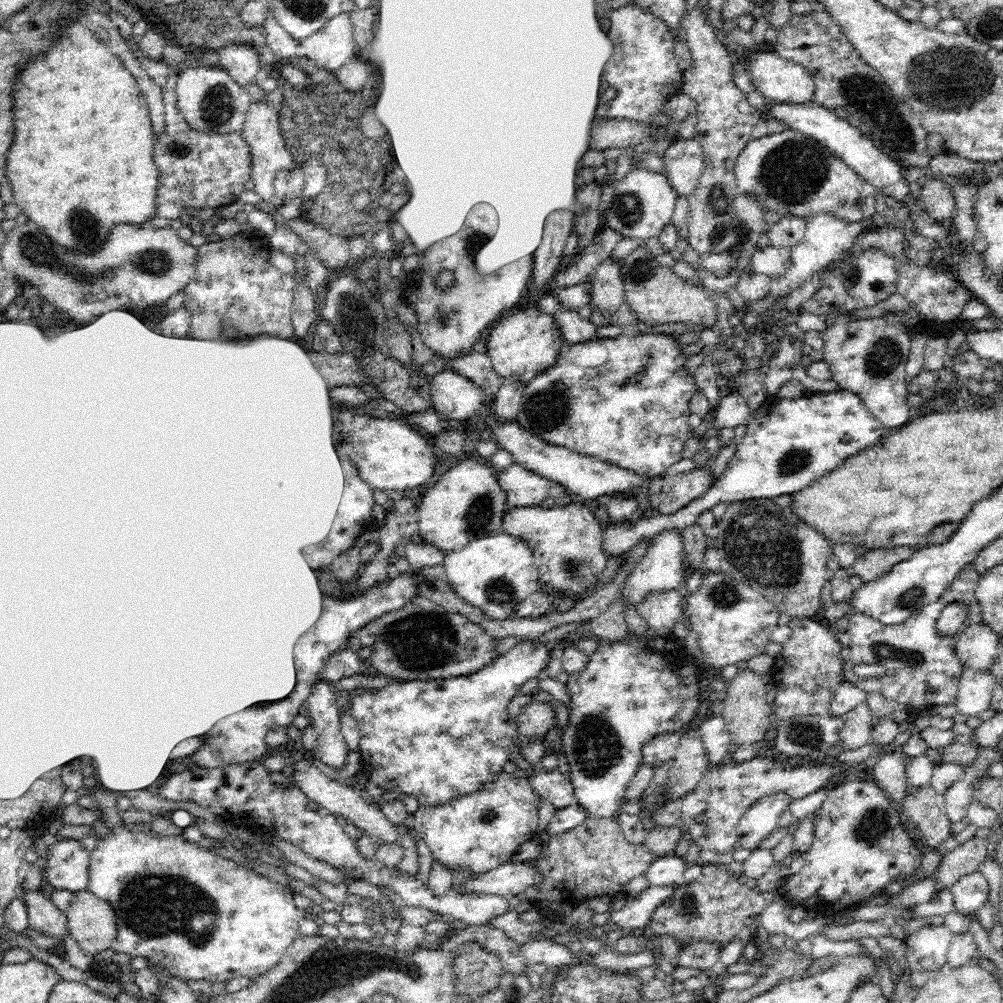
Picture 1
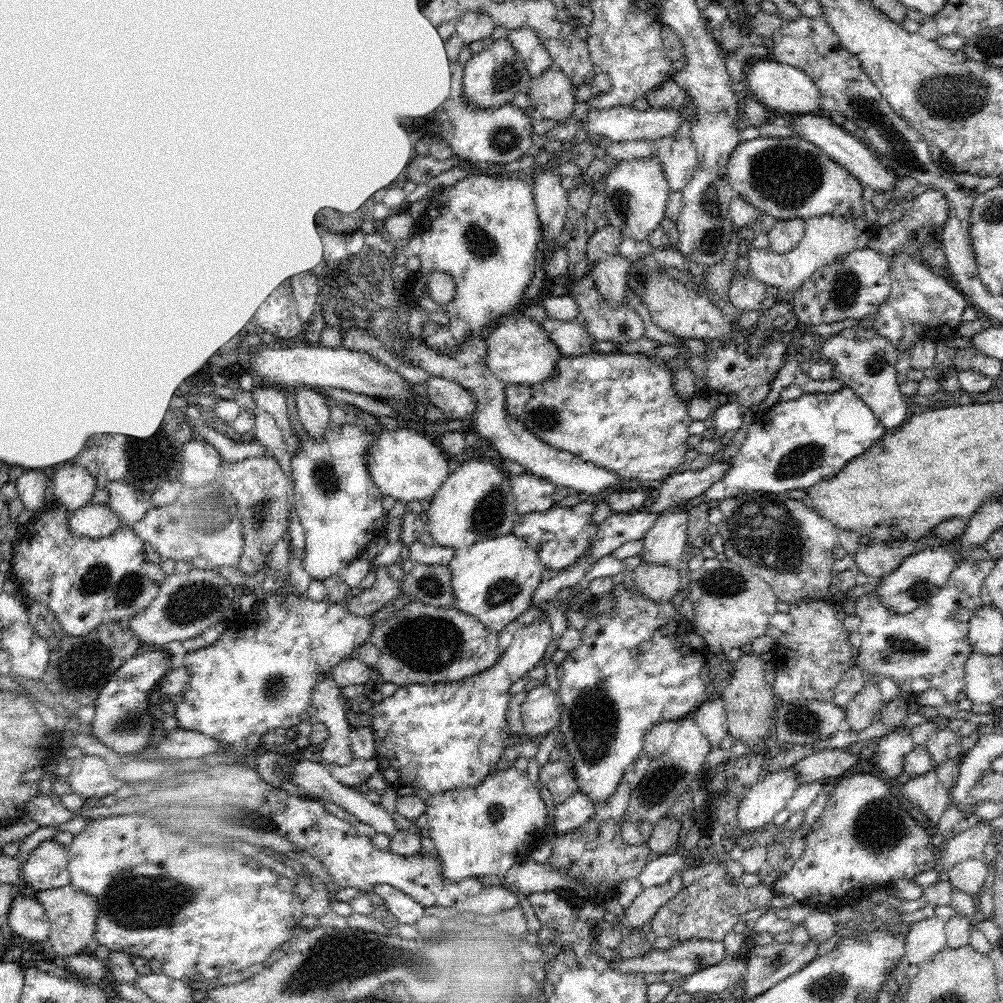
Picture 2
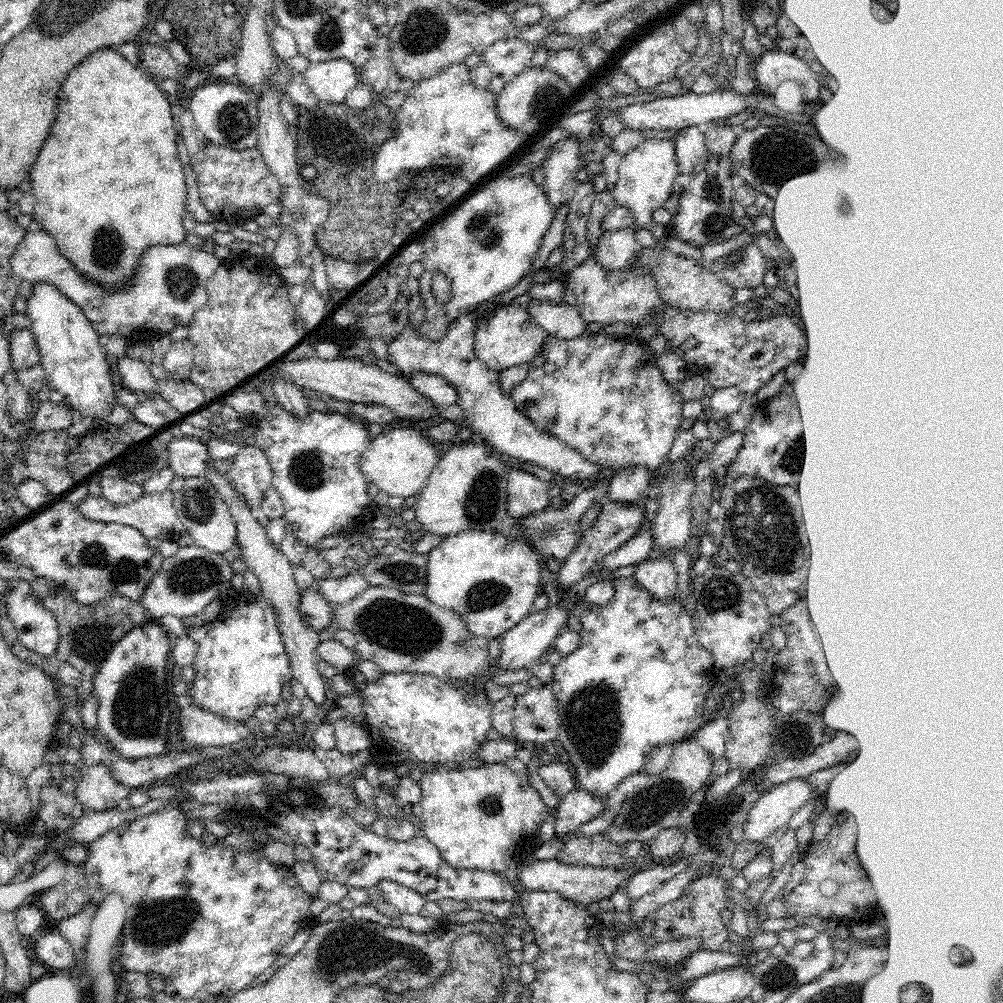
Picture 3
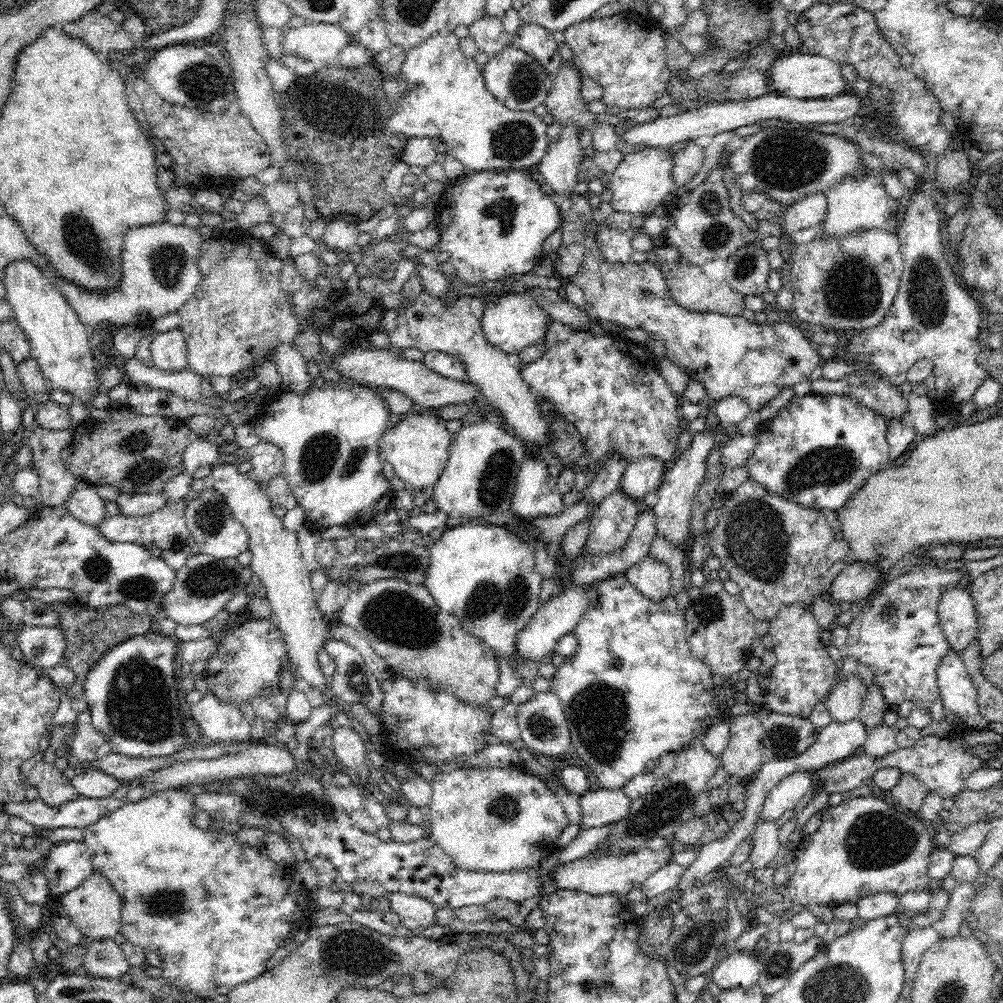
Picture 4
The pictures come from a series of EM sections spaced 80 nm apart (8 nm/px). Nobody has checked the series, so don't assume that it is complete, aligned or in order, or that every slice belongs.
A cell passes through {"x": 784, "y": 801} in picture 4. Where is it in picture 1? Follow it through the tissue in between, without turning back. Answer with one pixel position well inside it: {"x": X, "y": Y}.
{"x": 762, "y": 818}

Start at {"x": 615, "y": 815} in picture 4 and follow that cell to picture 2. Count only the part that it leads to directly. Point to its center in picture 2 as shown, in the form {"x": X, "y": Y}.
{"x": 580, "y": 808}

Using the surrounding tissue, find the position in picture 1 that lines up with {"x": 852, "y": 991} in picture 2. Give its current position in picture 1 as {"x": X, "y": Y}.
{"x": 858, "y": 998}

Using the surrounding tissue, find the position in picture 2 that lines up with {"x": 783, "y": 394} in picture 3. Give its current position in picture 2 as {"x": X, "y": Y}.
{"x": 781, "y": 412}

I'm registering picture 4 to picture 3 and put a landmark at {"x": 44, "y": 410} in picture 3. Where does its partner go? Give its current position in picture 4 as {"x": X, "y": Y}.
{"x": 41, "y": 408}

